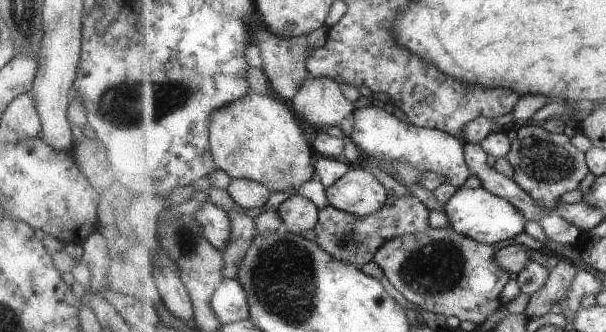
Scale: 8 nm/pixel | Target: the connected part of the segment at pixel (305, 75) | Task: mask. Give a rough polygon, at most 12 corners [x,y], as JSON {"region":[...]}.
{"region":[[331,27],[281,38],[259,32],[262,69],[272,93],[292,99],[311,76],[308,45],[326,45]]}

